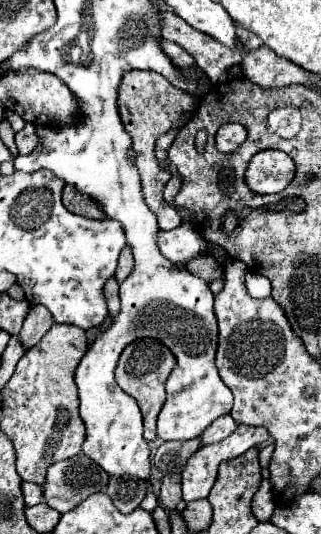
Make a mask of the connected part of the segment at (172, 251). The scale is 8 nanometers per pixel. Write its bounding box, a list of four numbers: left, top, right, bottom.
[157,222,207,264]

